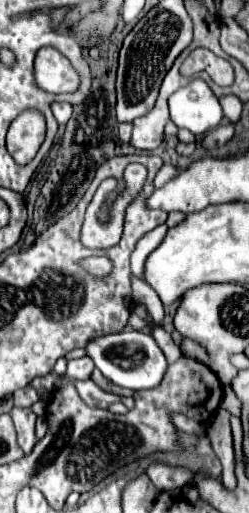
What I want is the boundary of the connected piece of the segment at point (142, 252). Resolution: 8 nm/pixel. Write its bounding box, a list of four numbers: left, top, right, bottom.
[131,223,167,279]

